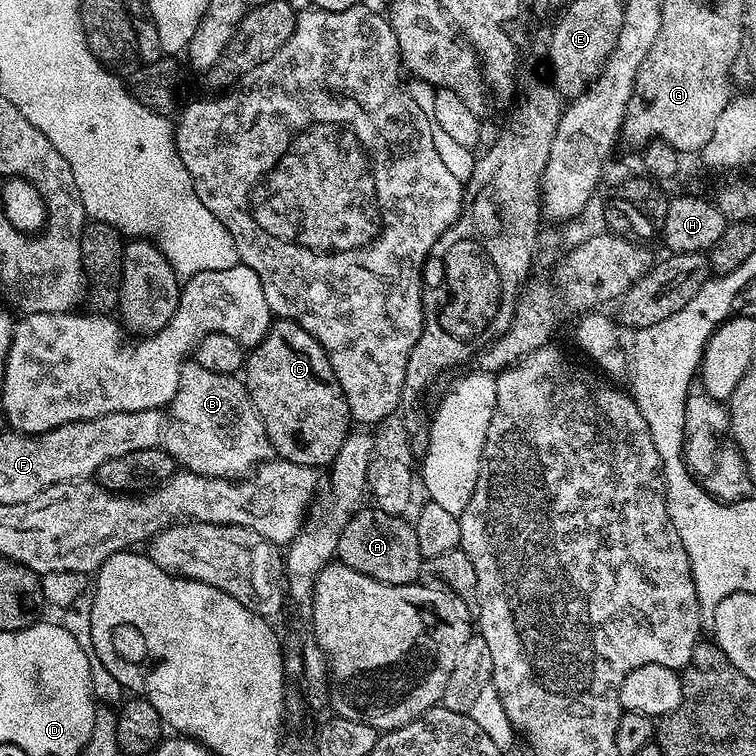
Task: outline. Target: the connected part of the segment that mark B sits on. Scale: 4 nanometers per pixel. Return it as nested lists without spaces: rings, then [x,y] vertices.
[[[195,362],[184,363],[180,368],[180,385],[172,403],[167,405],[166,416],[170,426],[165,427],[162,447],[175,458],[183,471],[199,476],[236,480],[247,477],[261,464],[273,459],[272,443],[262,426],[262,418],[252,404],[243,379],[235,375],[214,374]]]

